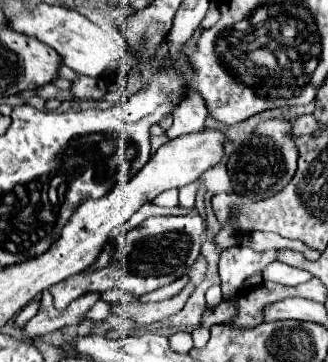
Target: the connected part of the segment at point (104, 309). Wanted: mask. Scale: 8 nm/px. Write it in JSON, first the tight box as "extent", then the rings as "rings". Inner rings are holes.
{"extent":[87,301,113,321],"rings":[[[97,301],[97,303],[93,305],[93,309],[87,313],[87,319],[93,319],[93,321],[97,321],[97,319],[107,319],[111,313],[113,313],[113,303]]]}

